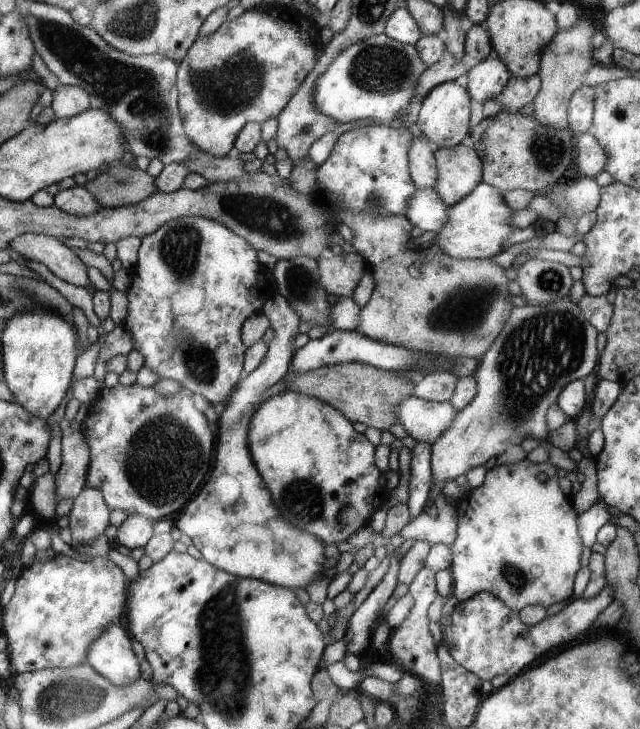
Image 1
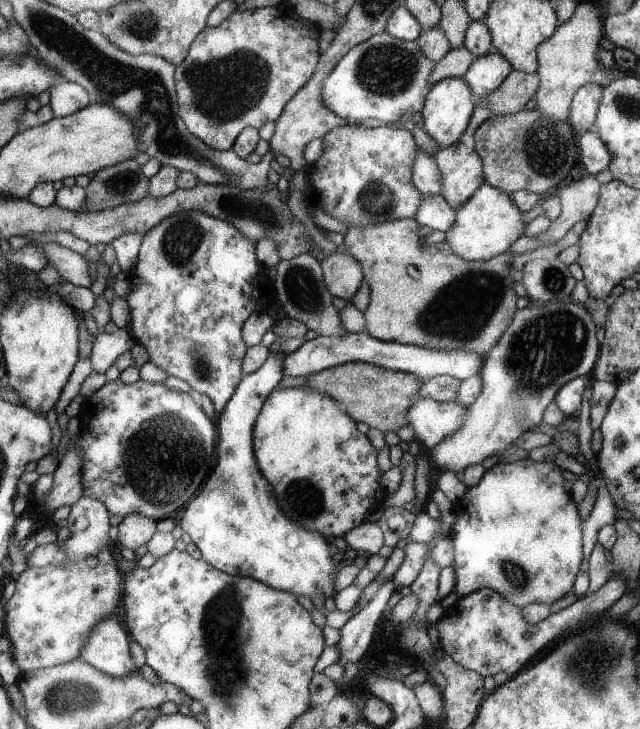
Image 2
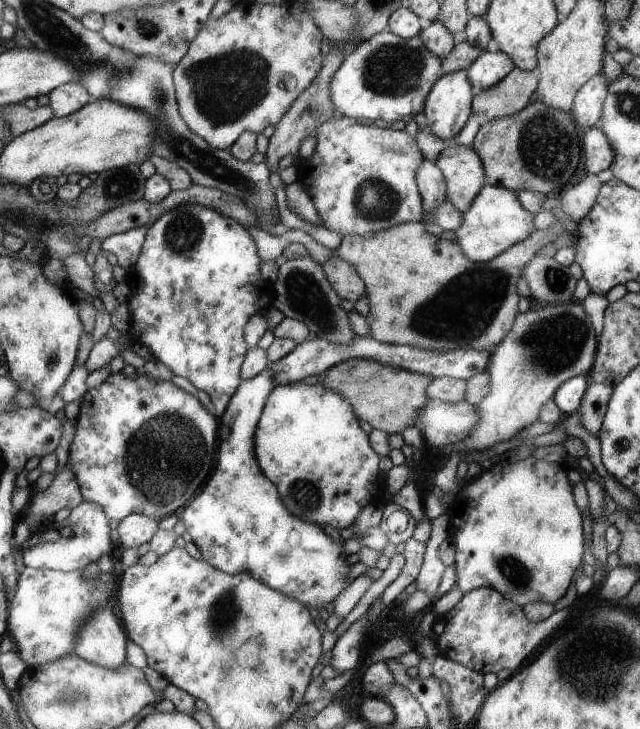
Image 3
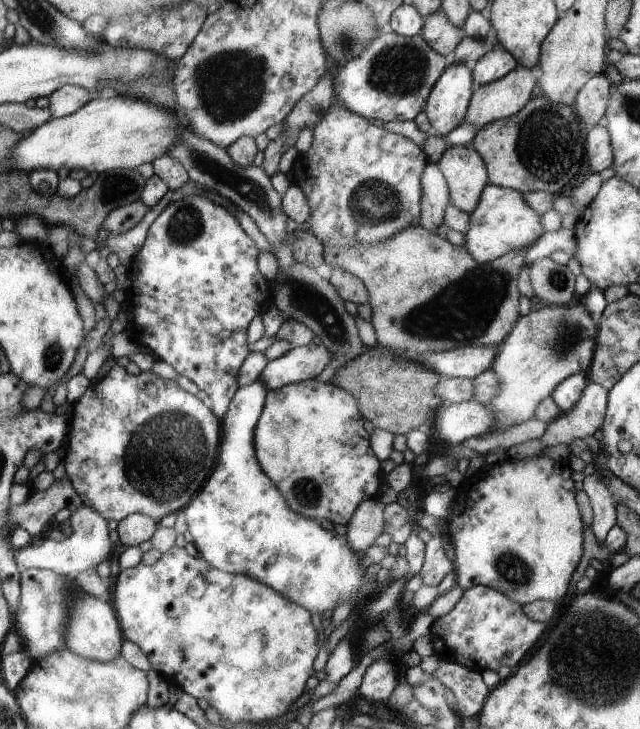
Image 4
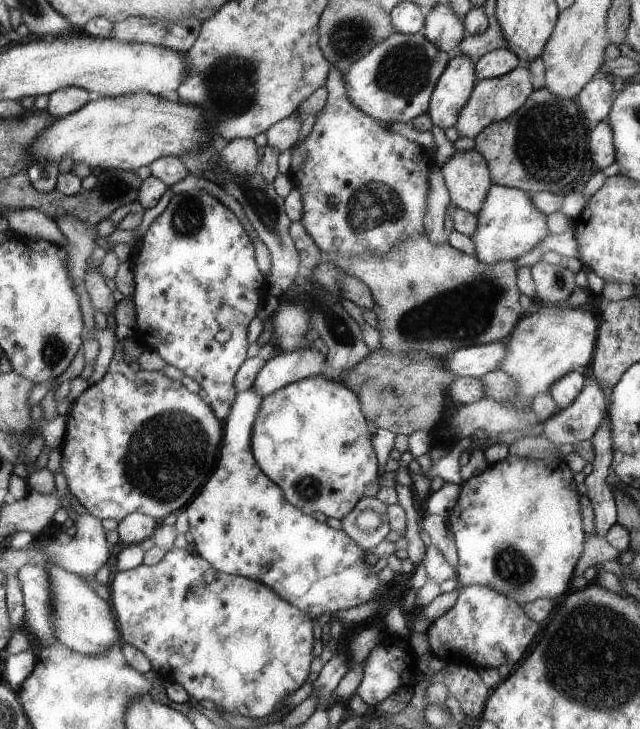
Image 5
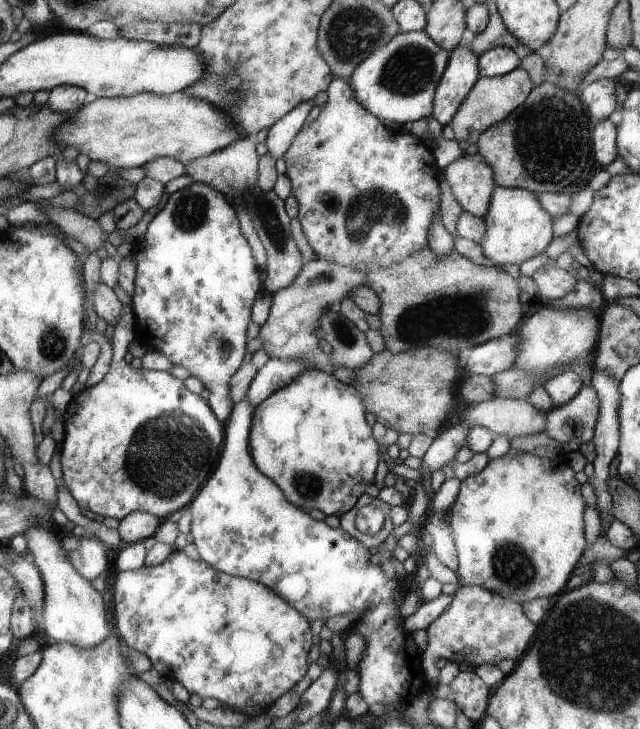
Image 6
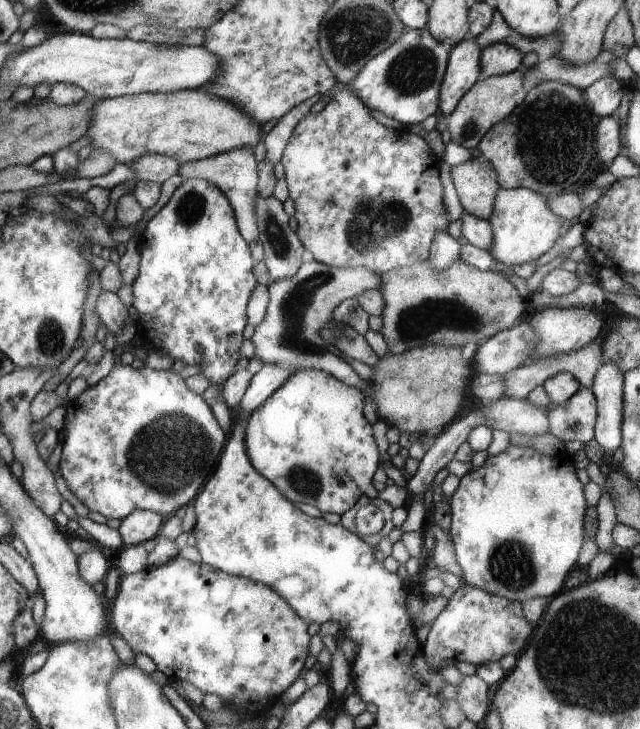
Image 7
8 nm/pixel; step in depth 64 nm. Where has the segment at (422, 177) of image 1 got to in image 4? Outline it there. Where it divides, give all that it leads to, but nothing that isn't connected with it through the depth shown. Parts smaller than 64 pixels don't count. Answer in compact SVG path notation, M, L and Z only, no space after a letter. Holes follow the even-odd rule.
M429 163L421 175L421 190L424 192L424 203L421 206L422 227L434 231L444 226L443 217L446 208L451 204L449 189L436 163Z

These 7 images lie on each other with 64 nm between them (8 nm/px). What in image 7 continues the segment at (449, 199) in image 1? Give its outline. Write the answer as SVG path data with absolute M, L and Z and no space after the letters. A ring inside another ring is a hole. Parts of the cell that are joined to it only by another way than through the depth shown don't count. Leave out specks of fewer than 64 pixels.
M476 154L468 162L452 167L451 175L464 212L488 221L501 189L496 168Z

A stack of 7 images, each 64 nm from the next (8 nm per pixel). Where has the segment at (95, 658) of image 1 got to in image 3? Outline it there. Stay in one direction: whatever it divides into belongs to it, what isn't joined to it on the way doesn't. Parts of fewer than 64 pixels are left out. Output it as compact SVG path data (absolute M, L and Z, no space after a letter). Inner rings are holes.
M103 607L79 631L74 654L107 670L119 670L126 665L126 634L118 618Z

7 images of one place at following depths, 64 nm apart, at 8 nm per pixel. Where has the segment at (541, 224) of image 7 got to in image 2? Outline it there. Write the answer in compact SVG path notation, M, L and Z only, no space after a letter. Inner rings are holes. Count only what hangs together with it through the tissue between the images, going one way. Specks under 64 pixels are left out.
M485 183L477 190L473 197L455 210L455 222L446 232L445 242L459 258L466 261L486 261L510 250L514 242L524 236L525 229L526 224L522 221L522 212L513 204L509 194Z

